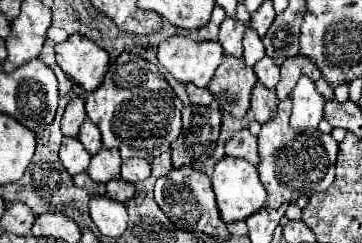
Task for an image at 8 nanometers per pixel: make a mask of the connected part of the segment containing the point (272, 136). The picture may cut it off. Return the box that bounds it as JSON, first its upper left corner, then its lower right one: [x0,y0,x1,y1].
[257,100,339,208]

